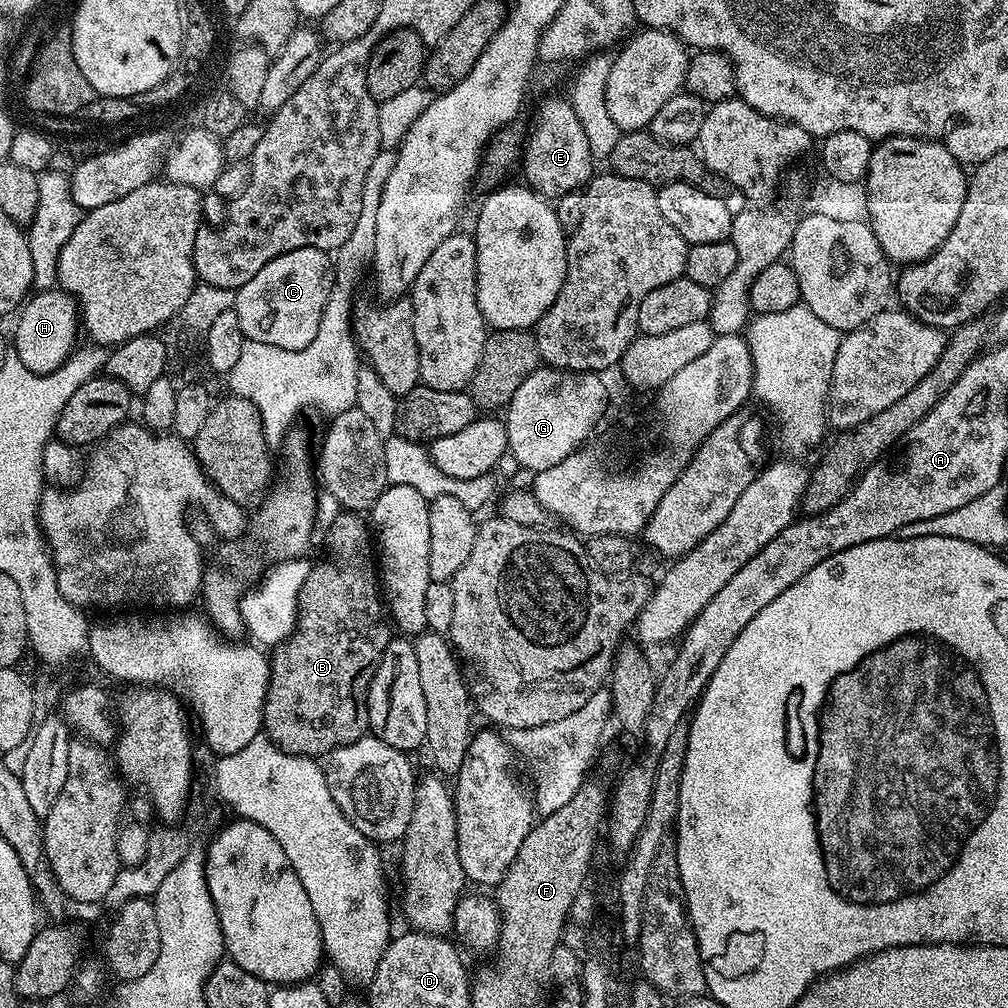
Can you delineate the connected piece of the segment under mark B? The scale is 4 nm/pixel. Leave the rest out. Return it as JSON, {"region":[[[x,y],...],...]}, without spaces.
{"region":[[[341,511],[340,515],[334,518],[334,522],[327,525],[326,532],[328,532],[328,548],[336,557],[333,560],[326,561],[325,564],[318,564],[318,562],[312,564],[306,582],[300,588],[300,611],[296,613],[296,628],[292,631],[292,635],[273,651],[277,652],[271,653],[272,677],[268,683],[262,725],[263,731],[286,754],[298,754],[299,756],[311,756],[313,758],[326,758],[335,748],[341,748],[344,744],[349,744],[355,740],[361,740],[369,731],[368,691],[372,685],[372,676],[380,665],[380,659],[390,639],[390,633],[388,633],[390,620],[386,615],[385,605],[382,603],[381,589],[378,587],[378,568],[374,563],[374,544],[370,539],[370,528],[365,517],[355,512]]]}

